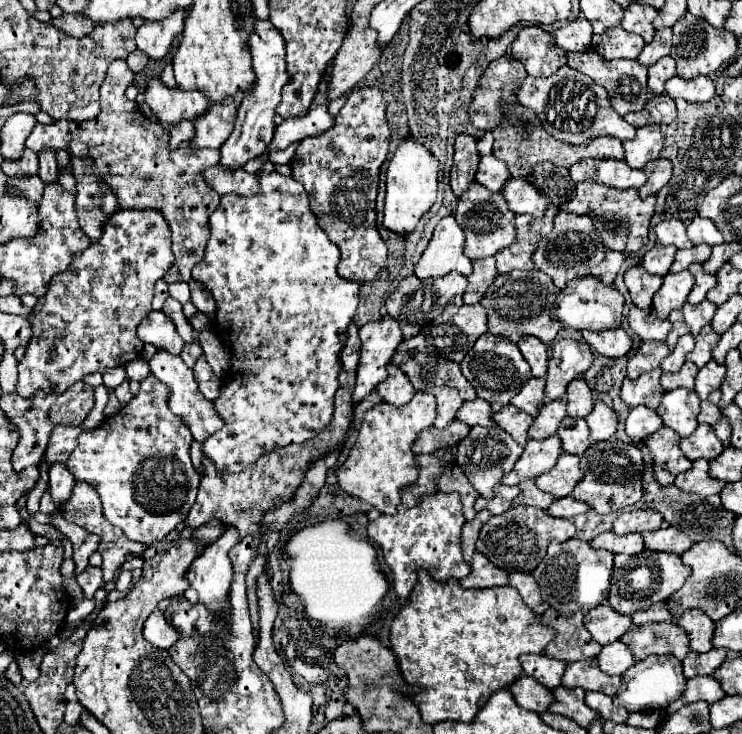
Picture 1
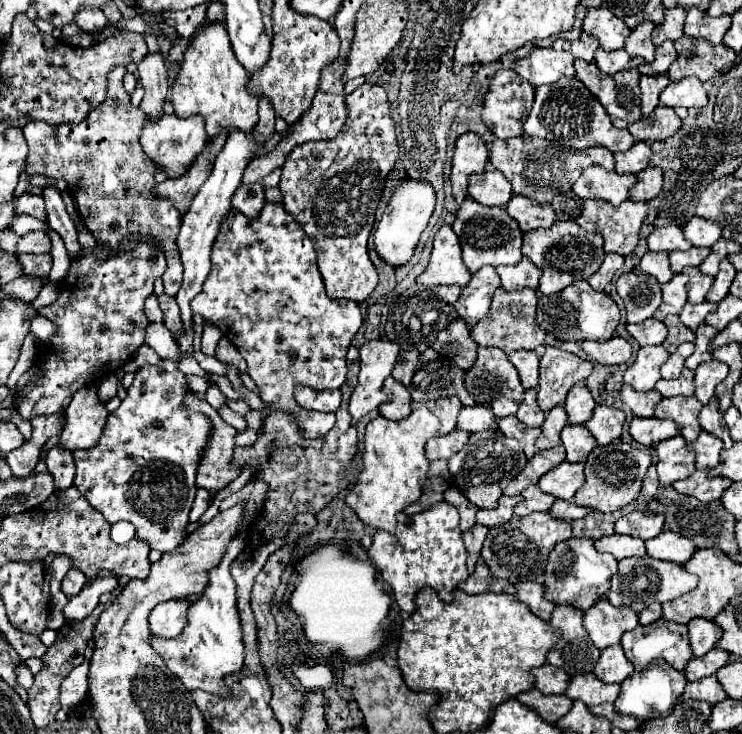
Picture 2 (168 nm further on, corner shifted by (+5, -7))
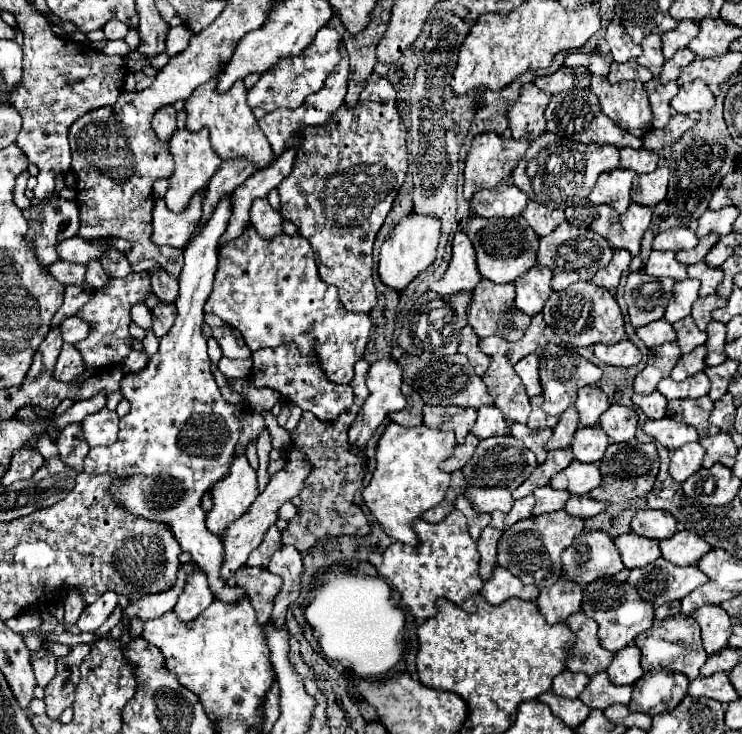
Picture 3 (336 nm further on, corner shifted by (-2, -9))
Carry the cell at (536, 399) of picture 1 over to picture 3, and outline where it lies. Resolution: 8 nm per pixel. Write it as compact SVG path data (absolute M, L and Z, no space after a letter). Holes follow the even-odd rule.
M532 397L530 399L530 405L532 405L532 413L528 417L528 427L554 427L558 423L558 417L552 417L552 415L546 415L544 409L542 409L542 403L544 403L544 397Z

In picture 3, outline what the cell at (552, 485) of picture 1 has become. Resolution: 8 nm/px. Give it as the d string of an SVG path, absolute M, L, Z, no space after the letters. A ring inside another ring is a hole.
M572 461L564 471L552 477L550 487L570 491L572 495L586 495L592 489L596 489L600 483L602 483L602 475L600 475L598 465Z

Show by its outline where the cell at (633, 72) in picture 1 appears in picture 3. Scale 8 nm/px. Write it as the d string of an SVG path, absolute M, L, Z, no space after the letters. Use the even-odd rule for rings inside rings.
M592 77L590 91L598 97L604 115L614 119L616 125L620 125L622 129L628 129L630 133L634 133L638 137L644 137L652 129L652 109L650 109L648 95L640 81L620 81L616 85L612 85L604 77Z

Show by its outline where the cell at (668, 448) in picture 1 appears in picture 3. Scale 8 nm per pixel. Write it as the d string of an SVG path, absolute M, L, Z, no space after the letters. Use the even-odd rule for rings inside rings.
M688 443L672 451L672 463L670 463L672 479L678 483L686 481L702 467L702 457L704 457L704 449L700 443Z

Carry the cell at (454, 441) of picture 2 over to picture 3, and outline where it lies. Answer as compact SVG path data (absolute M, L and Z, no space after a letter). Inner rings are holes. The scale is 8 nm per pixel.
M470 433L462 445L456 445L456 449L454 449L452 457L450 457L448 461L444 461L442 469L444 469L444 471L448 471L448 473L462 469L462 467L470 461L470 457L472 457L472 453L474 453L474 449L476 449L476 445L478 445L478 443L480 443L480 439L478 439L476 435L472 435L472 433Z

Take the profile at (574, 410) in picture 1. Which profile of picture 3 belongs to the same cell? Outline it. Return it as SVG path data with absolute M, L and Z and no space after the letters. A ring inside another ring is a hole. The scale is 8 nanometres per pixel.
M588 385L584 389L580 389L578 393L578 401L576 401L576 409L580 413L580 425L582 427L592 427L598 423L600 415L610 407L610 401L606 397L606 393L596 387L596 385Z

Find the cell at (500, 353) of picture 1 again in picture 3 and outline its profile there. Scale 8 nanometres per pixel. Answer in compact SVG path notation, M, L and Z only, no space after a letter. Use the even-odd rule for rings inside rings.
M494 355L482 381L486 383L488 391L492 393L494 405L500 407L500 411L504 413L504 417L508 421L512 421L512 423L528 421L528 413L530 413L528 395L524 391L520 377L516 375L514 367L508 363L506 357Z

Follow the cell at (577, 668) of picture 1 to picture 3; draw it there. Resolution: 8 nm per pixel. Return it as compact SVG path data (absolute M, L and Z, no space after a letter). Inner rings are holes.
M598 673L590 679L588 687L584 689L584 693L580 693L580 701L586 703L592 709L606 709L614 703L630 703L630 695L632 695L632 687L618 687L608 679L608 673Z

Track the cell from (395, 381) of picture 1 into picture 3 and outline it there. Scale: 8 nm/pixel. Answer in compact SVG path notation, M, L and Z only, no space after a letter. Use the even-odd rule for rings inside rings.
M404 385L404 393L408 397L408 405L398 411L398 413L390 413L390 421L402 425L402 427L416 427L422 423L422 407L424 407L424 401L420 399L418 393L414 393L410 387Z

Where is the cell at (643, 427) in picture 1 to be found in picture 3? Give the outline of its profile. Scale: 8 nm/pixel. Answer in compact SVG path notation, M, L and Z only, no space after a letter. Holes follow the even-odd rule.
M664 417L658 421L648 419L644 423L644 433L652 435L658 443L662 443L666 449L672 449L672 451L686 445L686 443L700 439L694 427L684 425L684 423L676 423L670 417Z

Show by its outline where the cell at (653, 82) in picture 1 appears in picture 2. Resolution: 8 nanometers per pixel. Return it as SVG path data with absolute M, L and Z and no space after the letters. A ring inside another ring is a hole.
M641 75L641 111L647 117L657 105L659 105L659 93L669 85L669 77L667 75Z

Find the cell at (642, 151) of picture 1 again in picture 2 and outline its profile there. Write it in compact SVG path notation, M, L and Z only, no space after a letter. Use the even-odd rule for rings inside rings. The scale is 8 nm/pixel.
M637 141L629 151L615 153L615 171L619 175L635 175L649 165L651 149L645 141Z

